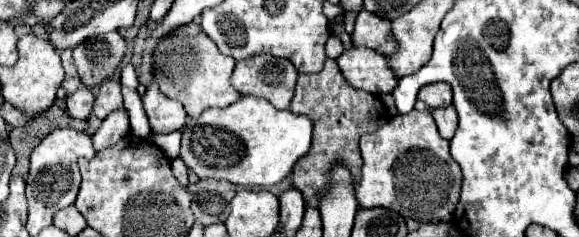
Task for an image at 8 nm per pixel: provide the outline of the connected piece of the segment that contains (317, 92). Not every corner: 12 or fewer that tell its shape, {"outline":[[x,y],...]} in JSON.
{"outline":[[326,60],[298,76],[290,110],[314,122],[292,170],[320,198],[336,158],[358,180],[360,136],[390,120],[382,100],[352,88]]}

